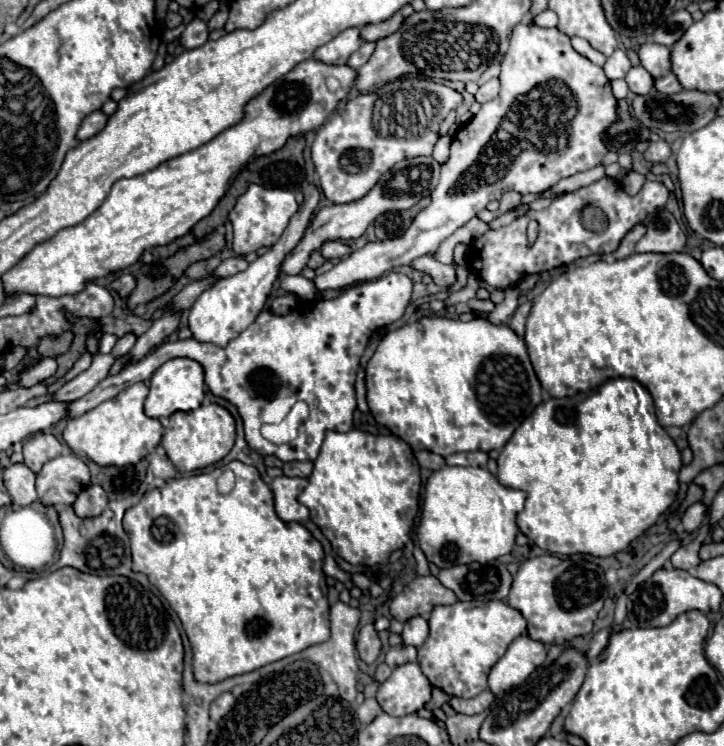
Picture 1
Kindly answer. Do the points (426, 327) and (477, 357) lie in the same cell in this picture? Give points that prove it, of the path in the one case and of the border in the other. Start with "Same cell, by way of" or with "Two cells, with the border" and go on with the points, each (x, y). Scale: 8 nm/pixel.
Same cell, by way of (457, 333), (473, 353)

